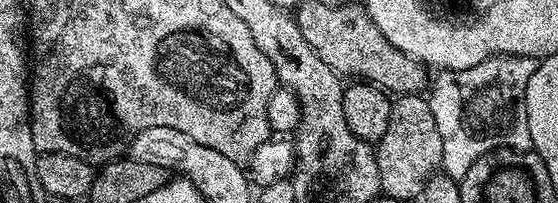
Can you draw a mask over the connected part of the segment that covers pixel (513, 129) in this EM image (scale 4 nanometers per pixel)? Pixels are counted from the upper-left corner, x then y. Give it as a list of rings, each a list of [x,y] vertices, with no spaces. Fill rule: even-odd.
[[[489,57],[487,61],[476,63],[464,71],[442,71],[433,78],[428,100],[432,107],[432,115],[436,115],[436,128],[440,130],[440,143],[444,143],[442,169],[455,179],[468,175],[468,167],[476,163],[485,153],[495,149],[531,148],[528,131],[528,111],[526,110],[526,88],[528,79],[538,70],[539,62],[533,57]]]

